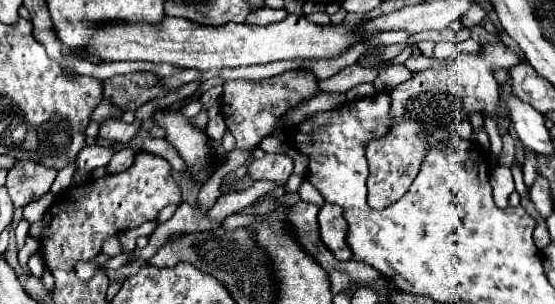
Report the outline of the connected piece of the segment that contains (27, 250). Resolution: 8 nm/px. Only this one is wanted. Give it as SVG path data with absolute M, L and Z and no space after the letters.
M28 234L28 236L26 236L24 246L18 252L18 258L19 258L20 265L23 267L24 271L27 274L30 274L30 270L27 265L28 258L30 258L32 254L36 254L38 252L39 247L40 245L38 244L38 242L36 242L36 240L34 240Z

